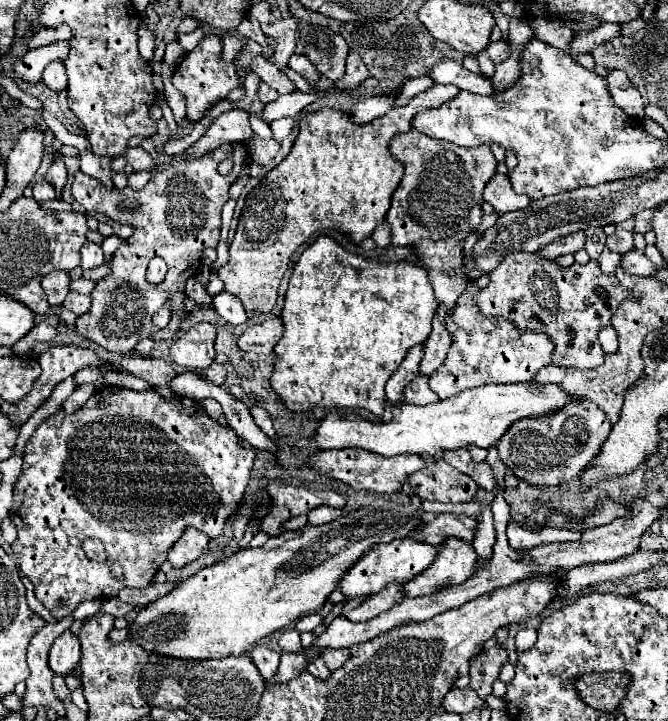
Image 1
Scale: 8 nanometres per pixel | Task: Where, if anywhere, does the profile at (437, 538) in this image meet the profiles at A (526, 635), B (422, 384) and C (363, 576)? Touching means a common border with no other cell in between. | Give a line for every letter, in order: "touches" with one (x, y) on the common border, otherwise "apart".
A: apart
B: apart
C: touches (424, 541)

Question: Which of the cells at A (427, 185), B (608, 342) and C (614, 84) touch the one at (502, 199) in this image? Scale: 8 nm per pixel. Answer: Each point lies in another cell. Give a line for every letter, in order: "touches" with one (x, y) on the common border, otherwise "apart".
A: touches (486, 184)
B: apart
C: apart

